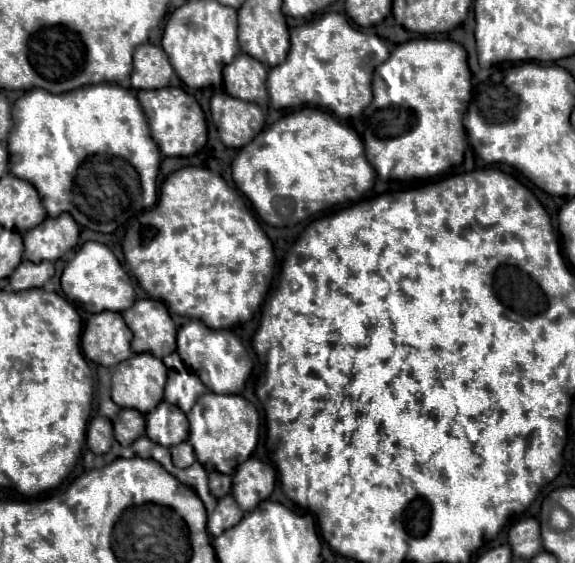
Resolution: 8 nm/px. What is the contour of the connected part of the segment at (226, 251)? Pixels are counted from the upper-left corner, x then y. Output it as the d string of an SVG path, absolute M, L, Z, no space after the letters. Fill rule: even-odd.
M182 167L168 175L160 189L160 201L126 229L122 251L126 267L152 299L164 301L170 313L200 319L210 329L228 329L250 321L274 277L272 243L252 209L234 187L206 167Z

